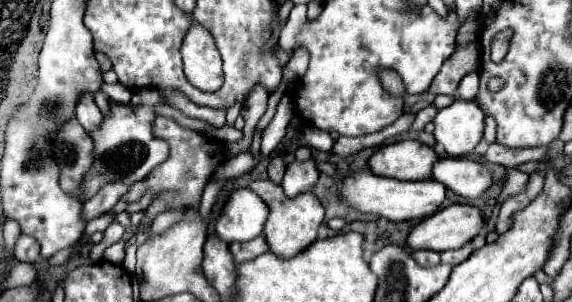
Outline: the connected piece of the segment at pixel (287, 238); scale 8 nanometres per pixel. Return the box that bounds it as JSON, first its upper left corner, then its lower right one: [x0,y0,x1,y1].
[249,181,325,257]

